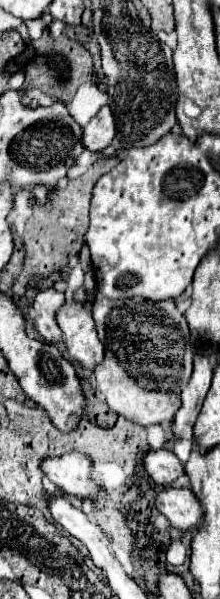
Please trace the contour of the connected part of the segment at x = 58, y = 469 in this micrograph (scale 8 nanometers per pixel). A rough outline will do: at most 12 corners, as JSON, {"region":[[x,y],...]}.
{"region":[[78,452],[46,456],[40,470],[66,492],[96,492],[92,460]]}

